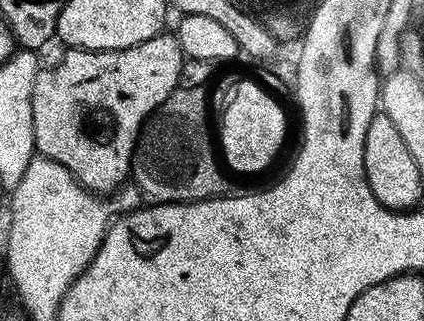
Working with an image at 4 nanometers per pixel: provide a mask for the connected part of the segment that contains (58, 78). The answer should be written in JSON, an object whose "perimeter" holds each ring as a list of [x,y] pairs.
{"perimeter":[[[160,32],[157,36],[153,36],[141,44],[130,46],[129,48],[121,48],[120,50],[76,50],[71,48],[66,51],[67,55],[56,66],[51,66],[48,70],[47,67],[40,69],[39,74],[35,77],[33,96],[31,97],[35,149],[42,157],[64,166],[92,194],[107,196],[110,190],[115,190],[123,181],[128,181],[131,172],[131,158],[135,155],[135,142],[139,139],[139,131],[143,129],[144,122],[153,111],[180,85],[181,79],[179,77],[183,74],[183,62],[185,63],[183,46],[174,33],[167,33]]]}

